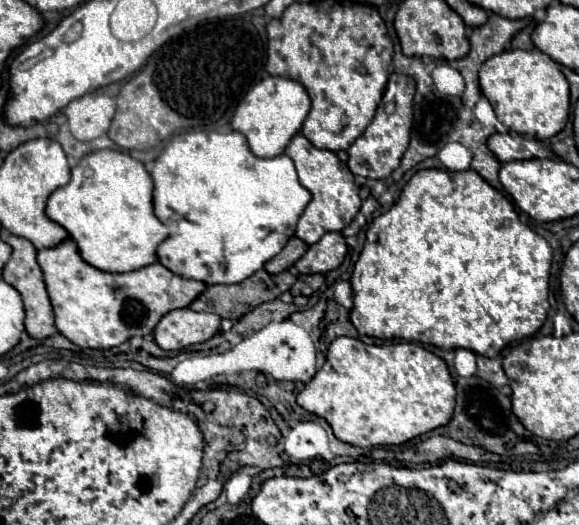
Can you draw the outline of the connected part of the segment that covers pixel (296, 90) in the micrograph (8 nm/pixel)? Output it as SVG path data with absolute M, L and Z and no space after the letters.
M267 77L257 83L237 105L231 119L231 127L247 137L247 143L257 157L277 157L285 151L293 135L301 131L301 125L311 111L311 99L305 87L293 79Z

